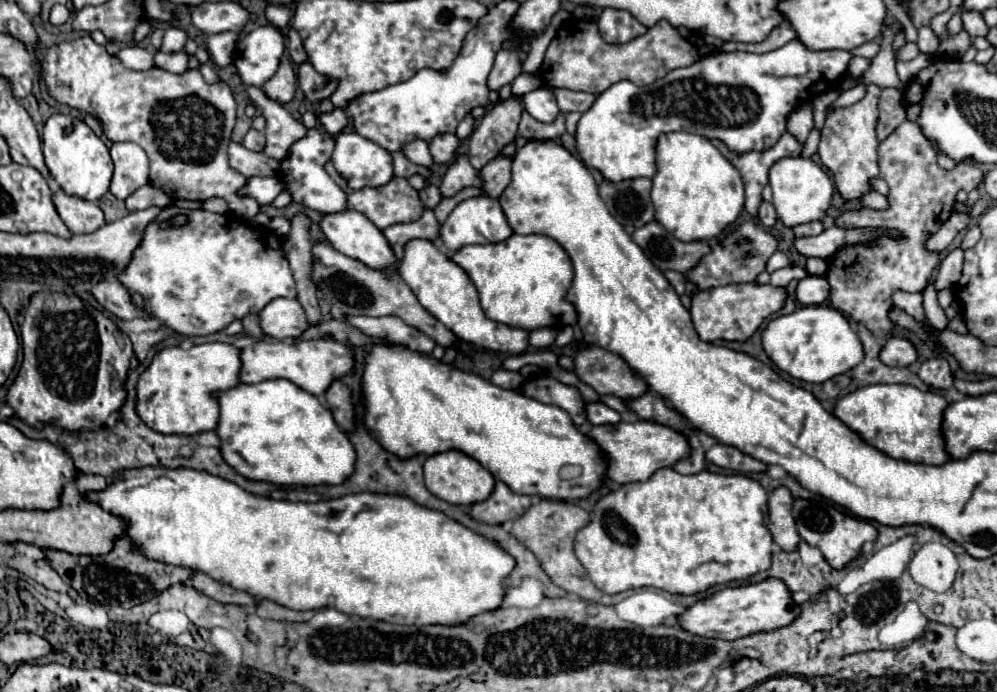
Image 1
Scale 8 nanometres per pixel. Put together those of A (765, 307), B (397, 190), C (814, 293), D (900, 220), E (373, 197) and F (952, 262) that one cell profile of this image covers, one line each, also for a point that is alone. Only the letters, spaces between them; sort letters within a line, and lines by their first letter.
A
B E
C
D
F

